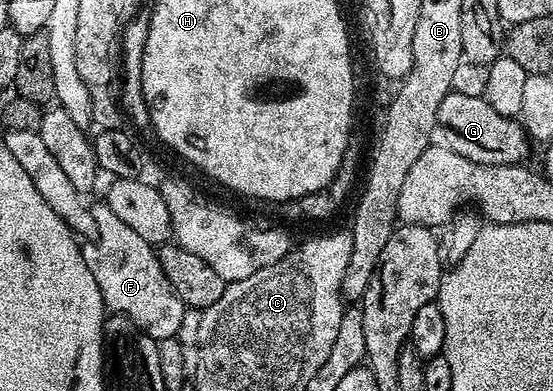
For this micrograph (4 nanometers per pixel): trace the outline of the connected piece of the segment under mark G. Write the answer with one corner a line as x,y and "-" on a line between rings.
454,90
443,98
437,115
437,138
445,148
481,165
511,165
524,161
529,146
520,121
499,114
482,95

